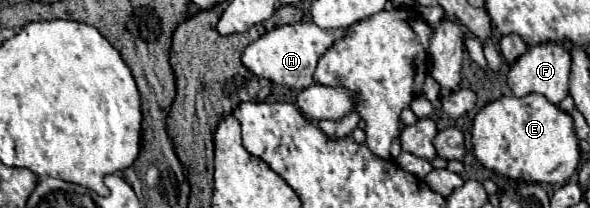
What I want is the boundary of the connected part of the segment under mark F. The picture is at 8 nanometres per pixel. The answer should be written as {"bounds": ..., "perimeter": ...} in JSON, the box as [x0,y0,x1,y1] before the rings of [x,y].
{"bounds":[507,42,571,104],"perimeter":[[[557,42],[531,46],[515,64],[509,68],[507,82],[515,96],[527,96],[531,92],[543,94],[549,102],[559,104],[569,94],[569,74],[571,74],[571,54]]]}

